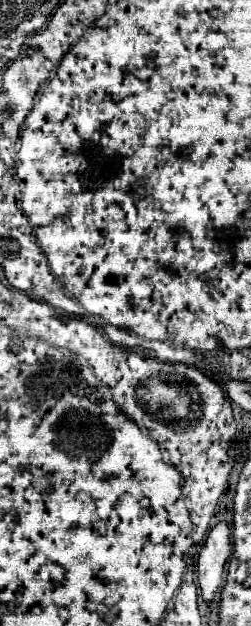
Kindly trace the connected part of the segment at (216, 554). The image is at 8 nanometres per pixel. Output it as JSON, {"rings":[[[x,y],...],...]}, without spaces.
{"rings":[[[220,521],[208,533],[208,539],[198,555],[198,587],[206,603],[212,603],[216,597],[216,591],[222,585],[224,565],[230,559],[230,555],[232,555],[230,527],[226,521]]]}

